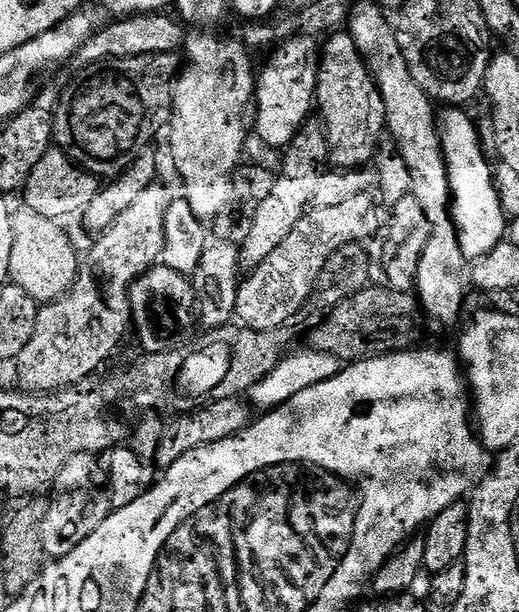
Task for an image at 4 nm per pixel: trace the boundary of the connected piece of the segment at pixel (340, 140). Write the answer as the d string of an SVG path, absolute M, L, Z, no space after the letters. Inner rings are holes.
M336 30L325 40L328 41L325 44L323 41L320 73L316 76L315 103L318 105L318 112L320 108L321 118L319 117L319 119L326 125L330 160L340 170L363 168L373 163L376 147L386 132L382 94L376 88L376 81L372 78L372 72L368 69L368 63L365 62L364 55L358 50L351 32Z

